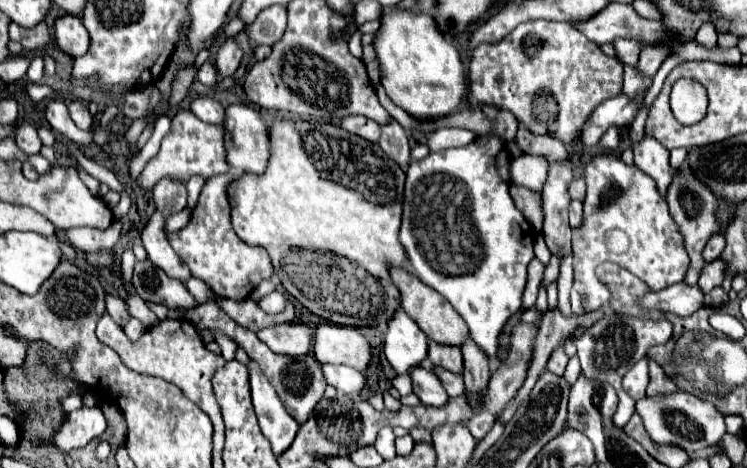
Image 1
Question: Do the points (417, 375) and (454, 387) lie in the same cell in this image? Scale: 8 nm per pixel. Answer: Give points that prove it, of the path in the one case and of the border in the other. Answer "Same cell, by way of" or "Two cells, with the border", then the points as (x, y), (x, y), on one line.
Two cells, with the border (429, 365), (430, 369), (437, 375), (439, 382), (441, 382), (443, 388), (445, 388), (447, 394), (450, 397)

